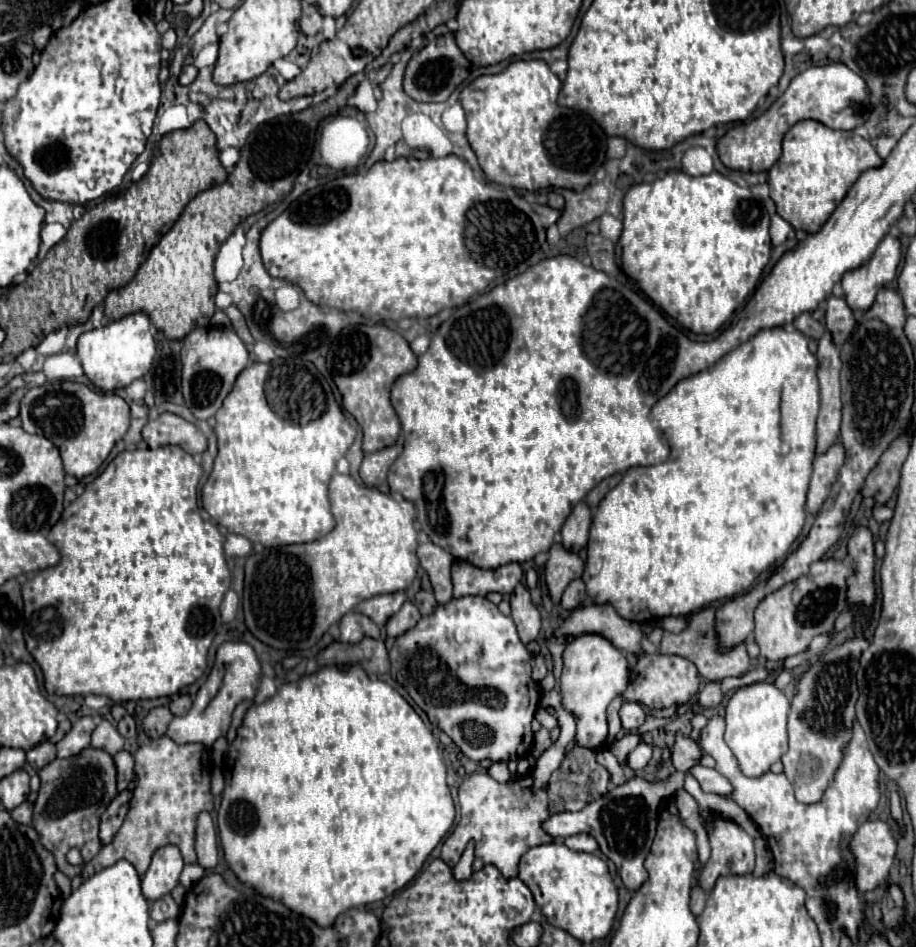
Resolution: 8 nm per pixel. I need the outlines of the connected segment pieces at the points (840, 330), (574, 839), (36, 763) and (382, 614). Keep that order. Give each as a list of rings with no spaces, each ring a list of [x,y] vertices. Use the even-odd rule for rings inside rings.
[[[835,295],[829,297],[829,301],[827,301],[827,317],[825,317],[825,321],[827,321],[827,329],[831,331],[833,341],[837,345],[843,345],[849,339],[849,335],[853,333],[855,325],[857,325],[855,313],[847,305],[845,297],[835,297]]]
[[[577,833],[577,835],[571,835],[567,839],[563,839],[563,843],[569,847],[569,849],[575,849],[575,851],[587,851],[587,853],[593,853],[597,851],[597,843],[591,835],[587,833]]]
[[[43,741],[37,747],[33,747],[31,751],[27,751],[27,763],[37,771],[45,767],[47,763],[51,763],[53,759],[55,759],[55,745],[51,741]]]
[[[397,591],[397,593],[387,593],[387,595],[375,595],[371,599],[365,599],[359,603],[357,611],[367,615],[369,619],[373,619],[379,627],[383,627],[387,623],[387,619],[399,611],[399,607],[407,601],[405,591]]]

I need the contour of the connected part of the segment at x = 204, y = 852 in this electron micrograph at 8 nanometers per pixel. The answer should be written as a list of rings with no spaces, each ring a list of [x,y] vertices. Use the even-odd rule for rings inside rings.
[[[201,813],[197,819],[195,847],[197,847],[197,863],[203,869],[213,869],[217,865],[219,849],[217,849],[215,827],[213,827],[213,820],[209,813]]]

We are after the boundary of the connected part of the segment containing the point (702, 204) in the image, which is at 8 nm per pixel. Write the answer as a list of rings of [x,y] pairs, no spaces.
[[[669,171],[665,173],[663,179],[655,179],[651,183],[639,183],[633,185],[625,197],[623,197],[623,230],[616,245],[621,245],[623,249],[623,271],[639,283],[639,289],[657,305],[661,307],[667,315],[671,315],[675,321],[679,321],[683,327],[687,327],[693,333],[715,333],[731,315],[733,311],[745,304],[745,301],[756,290],[761,280],[763,267],[767,265],[771,257],[771,237],[769,237],[769,213],[767,209],[753,197],[753,193],[747,187],[737,185],[729,177],[713,171],[709,175],[699,175],[691,177],[683,171]]]

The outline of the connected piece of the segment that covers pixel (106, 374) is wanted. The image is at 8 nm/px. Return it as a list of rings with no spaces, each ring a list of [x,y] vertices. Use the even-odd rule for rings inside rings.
[[[133,313],[113,321],[101,329],[83,333],[77,341],[77,357],[91,383],[103,391],[115,391],[131,385],[135,379],[149,373],[155,357],[155,339],[149,331],[151,321],[145,313]]]

